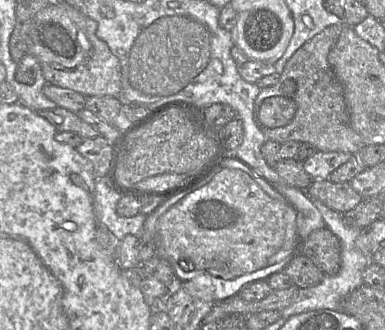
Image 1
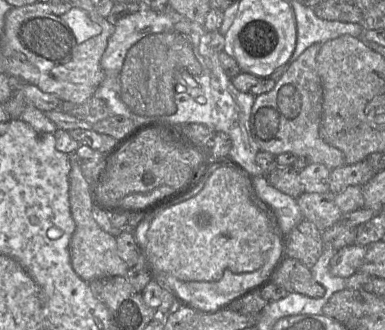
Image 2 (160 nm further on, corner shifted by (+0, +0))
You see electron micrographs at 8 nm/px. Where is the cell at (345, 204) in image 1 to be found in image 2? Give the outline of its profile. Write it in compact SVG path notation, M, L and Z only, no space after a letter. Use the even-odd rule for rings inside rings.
M304 192L296 201L303 219L311 221L321 231L334 225L343 215L335 203L335 194L331 192Z

